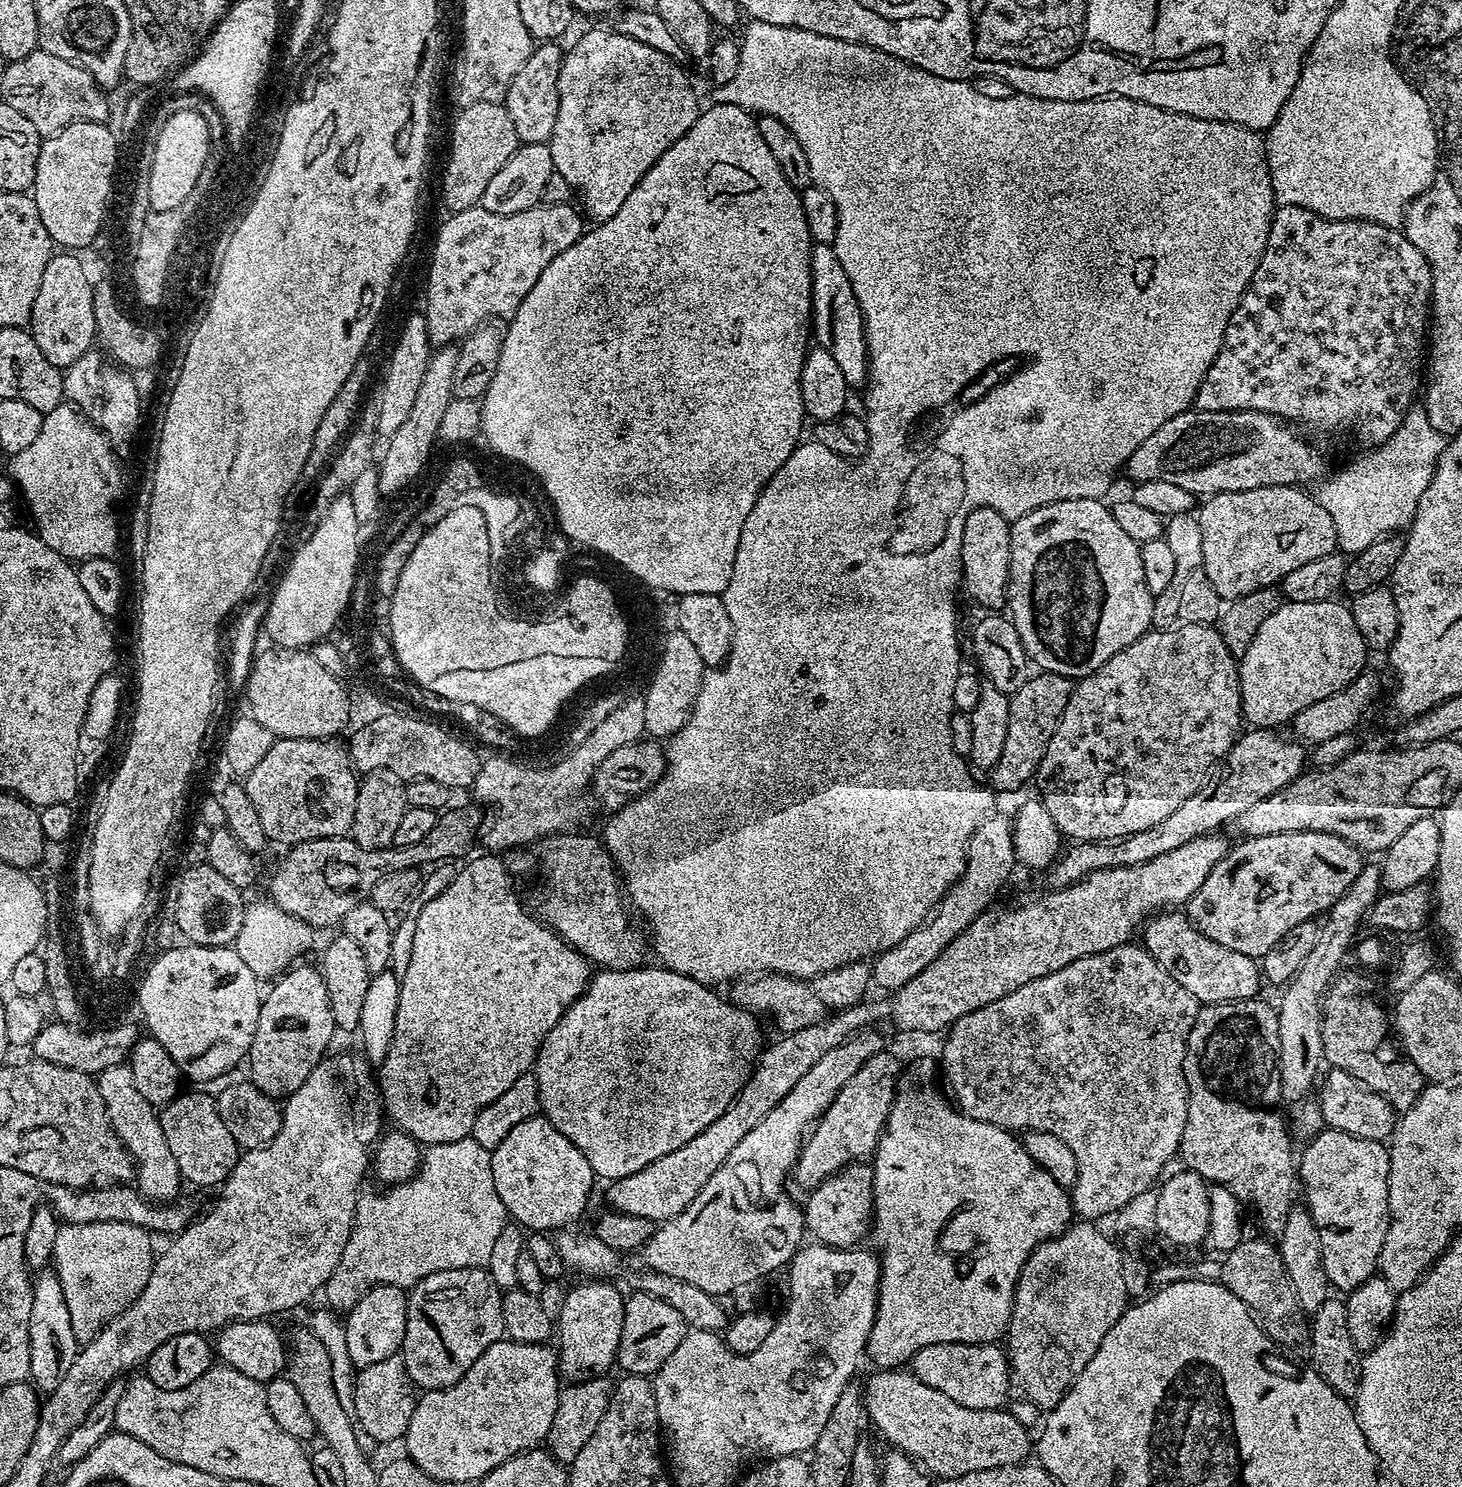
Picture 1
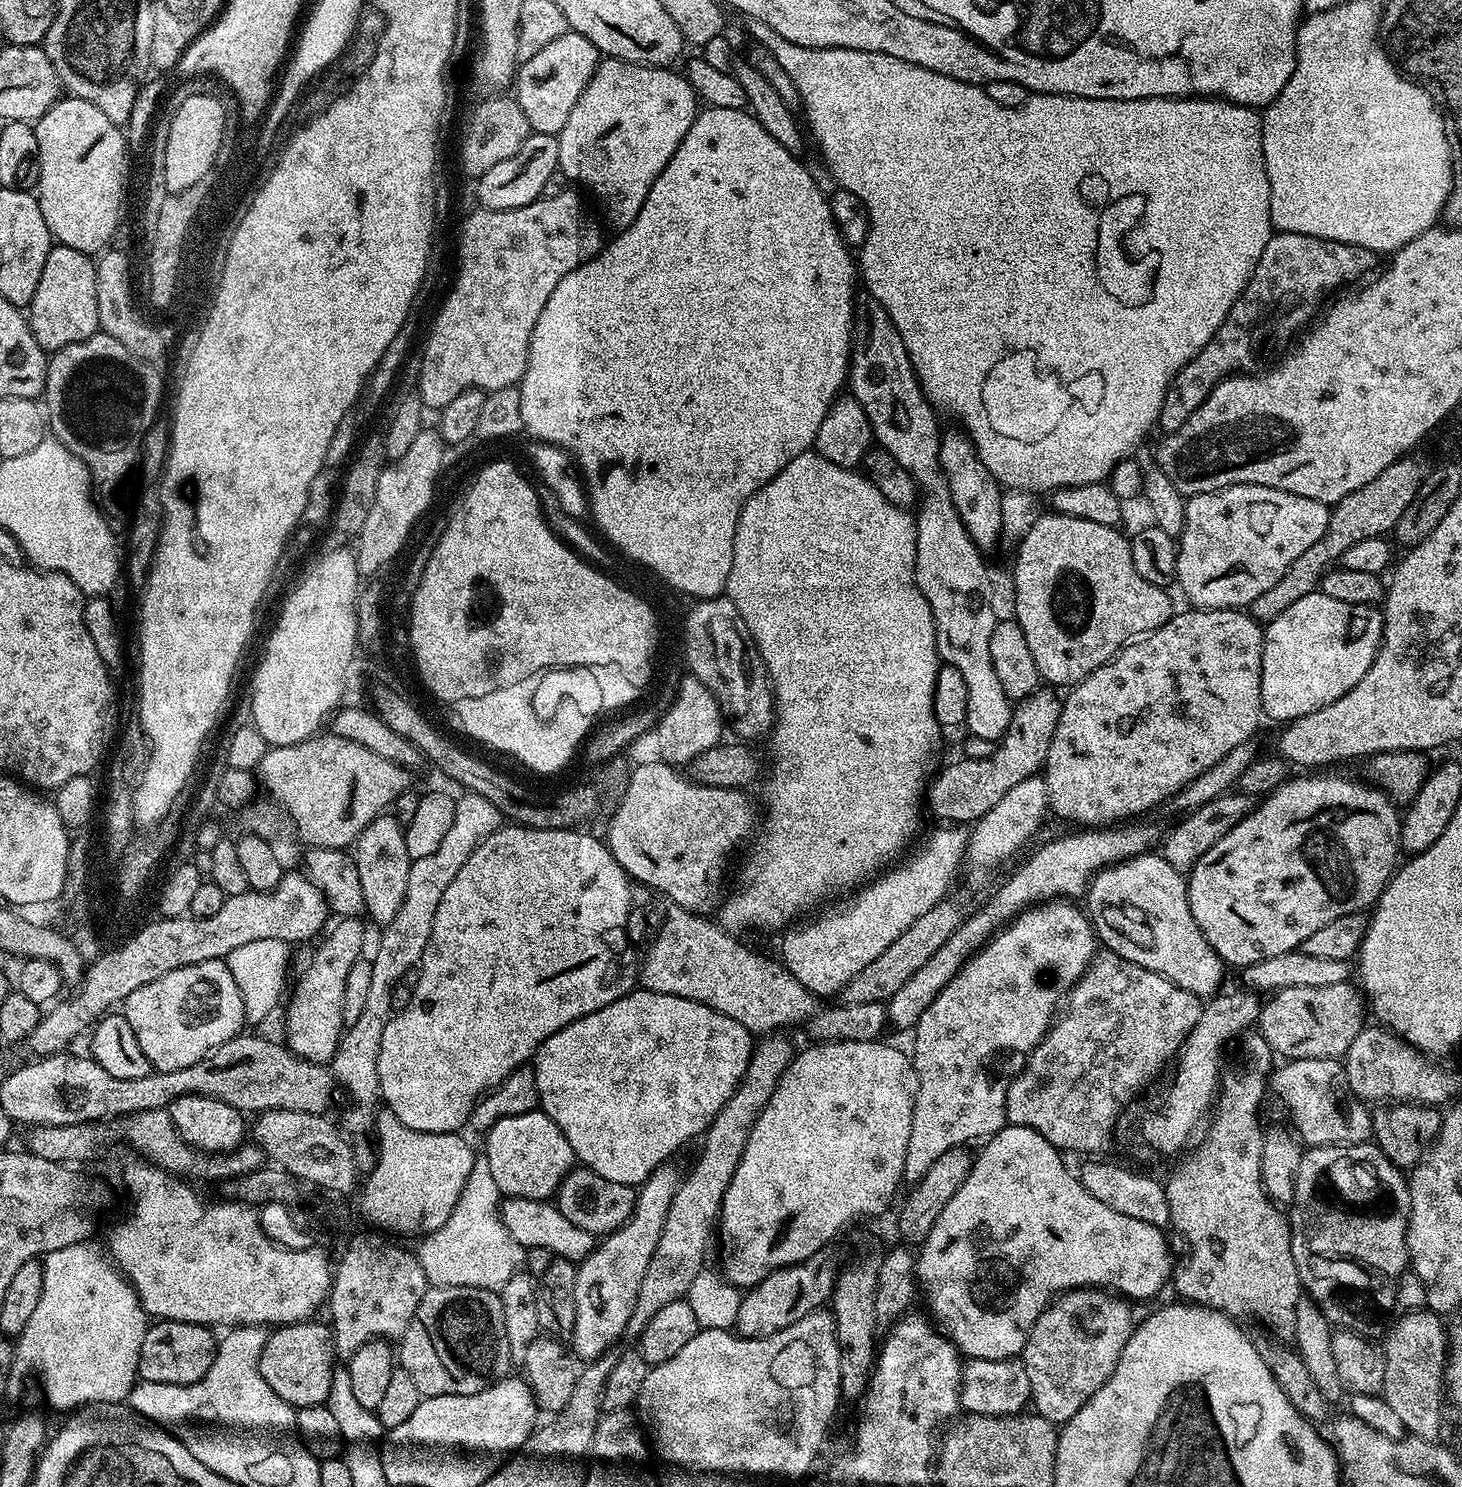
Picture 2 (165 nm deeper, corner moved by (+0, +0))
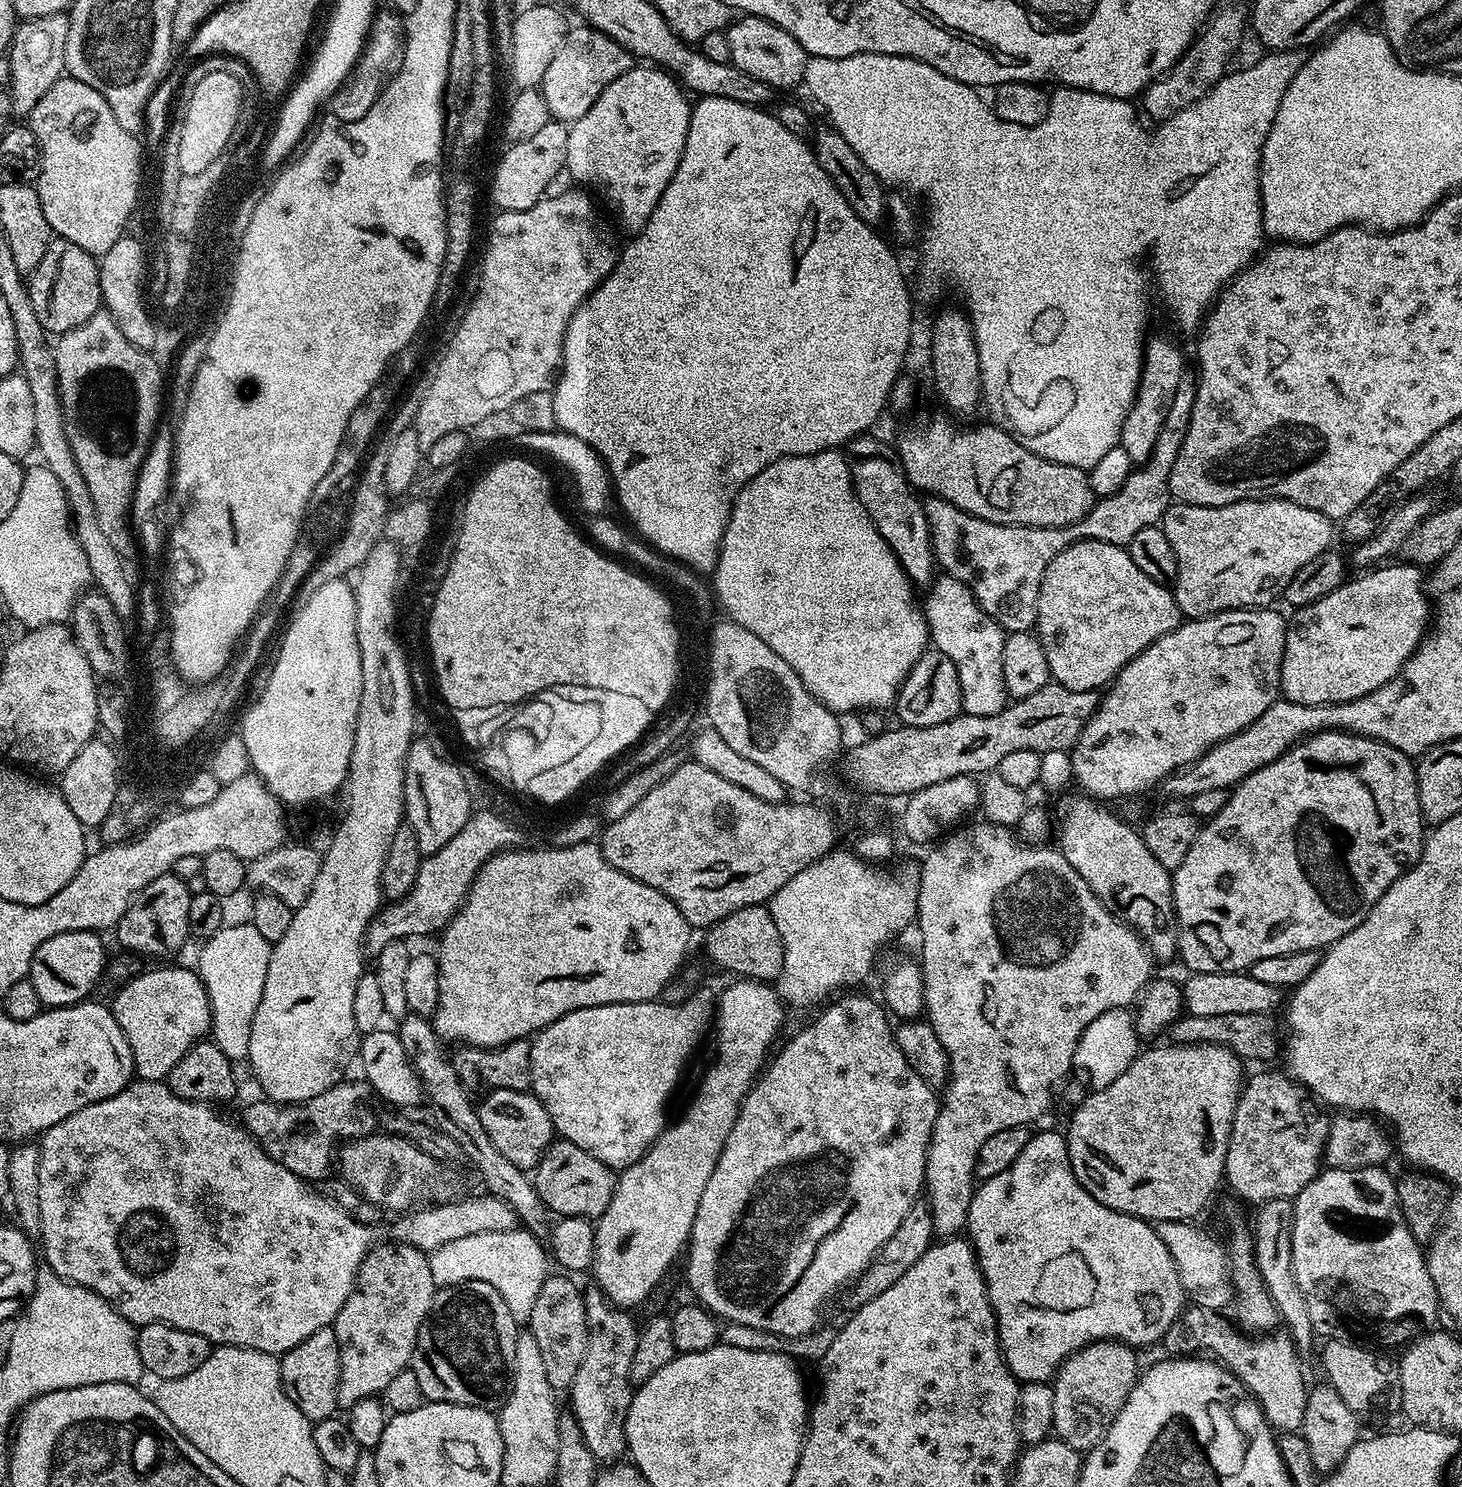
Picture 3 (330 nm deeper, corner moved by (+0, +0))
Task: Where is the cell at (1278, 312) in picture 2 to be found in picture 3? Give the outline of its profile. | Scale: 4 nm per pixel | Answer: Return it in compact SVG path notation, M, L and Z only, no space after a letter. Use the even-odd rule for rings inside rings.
M1185 374L1182 382L1178 382L1178 391L1174 393L1174 403L1166 414L1166 422L1162 422L1162 434L1158 434L1158 442L1154 442L1154 450L1146 463L1139 465L1130 478L1118 490L1109 496L1101 496L1095 506L1090 510L1086 518L1082 518L1076 524L1065 528L1035 528L1025 524L995 524L986 522L950 502L946 502L940 496L932 496L923 501L924 512L928 515L928 525L932 535L932 551L936 553L937 565L947 575L958 578L974 594L974 598L994 618L1005 633L1032 632L1036 626L1038 614L1038 594L1042 586L1042 578L1046 574L1046 566L1059 552L1066 550L1077 540L1097 540L1098 542L1110 542L1127 546L1130 538L1138 534L1138 530L1146 530L1159 525L1164 518L1164 512L1168 505L1173 503L1170 490L1170 470L1174 470L1174 458L1178 458L1178 450L1182 450L1182 442L1188 433L1190 418L1194 410L1194 398L1196 397L1197 377Z

